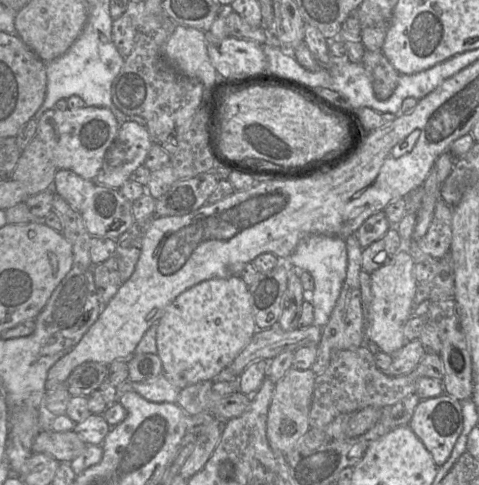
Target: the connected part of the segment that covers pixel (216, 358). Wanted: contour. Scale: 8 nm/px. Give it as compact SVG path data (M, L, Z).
M242 278L202 281L181 293L158 321L157 354L163 364L163 374L178 388L215 381L256 332L249 286Z

